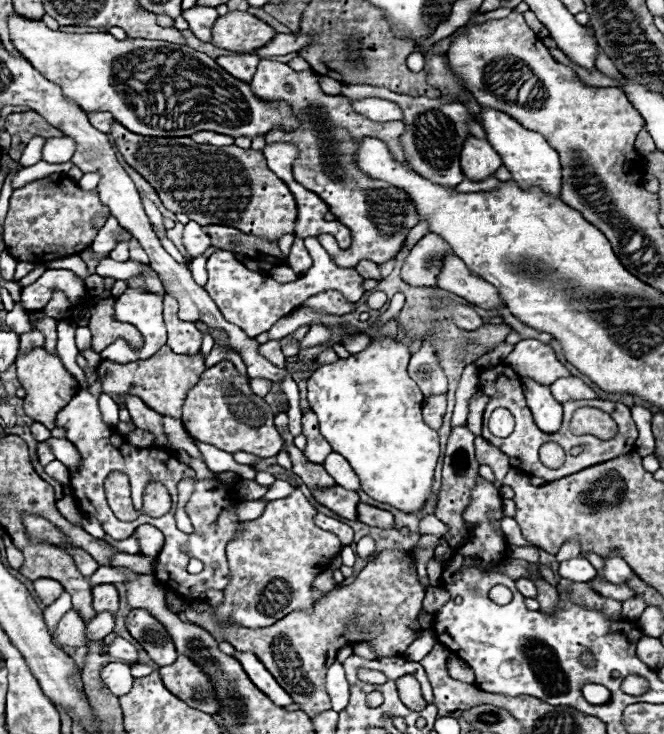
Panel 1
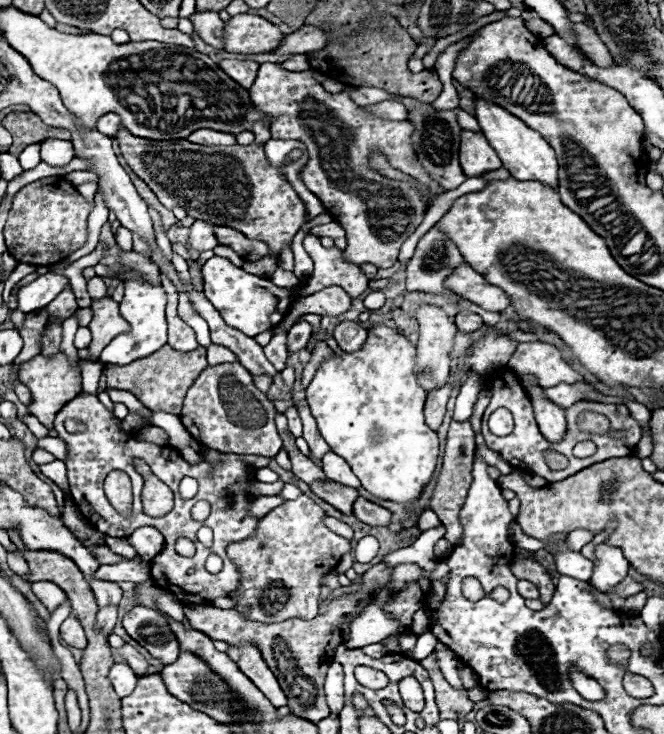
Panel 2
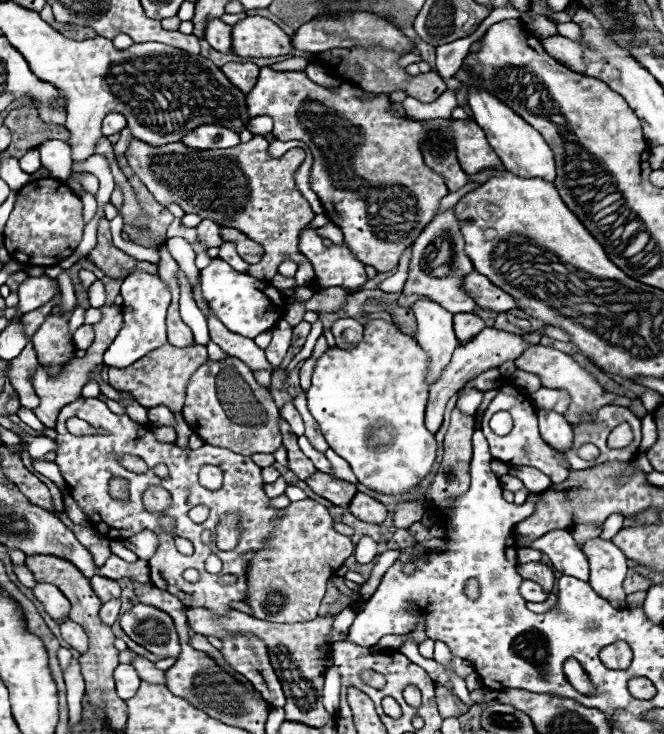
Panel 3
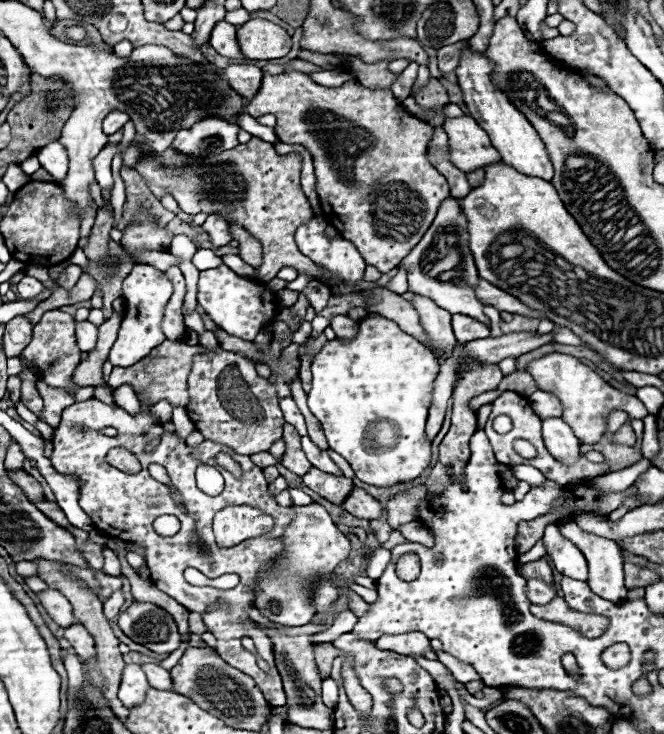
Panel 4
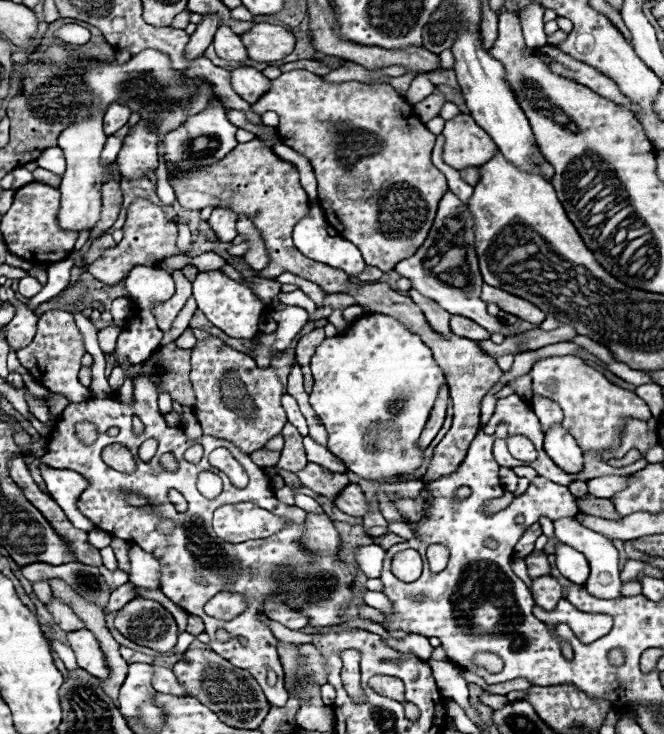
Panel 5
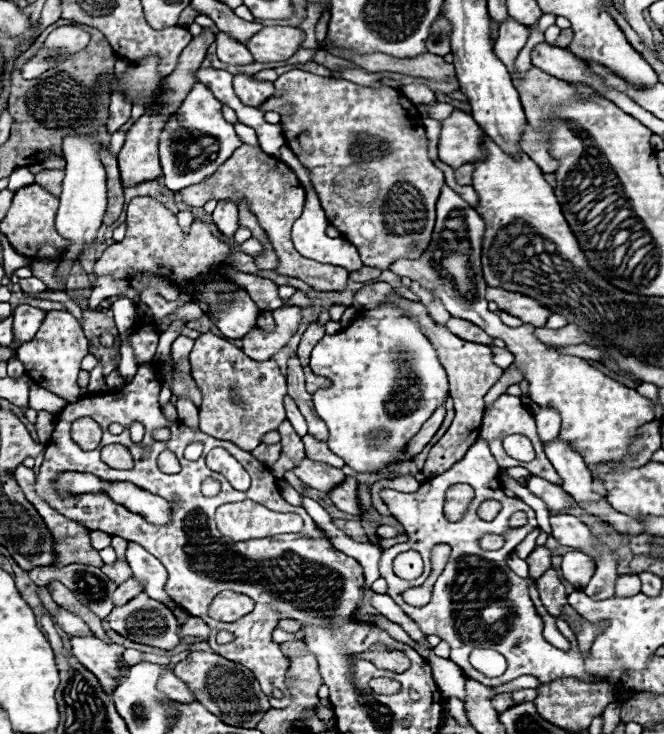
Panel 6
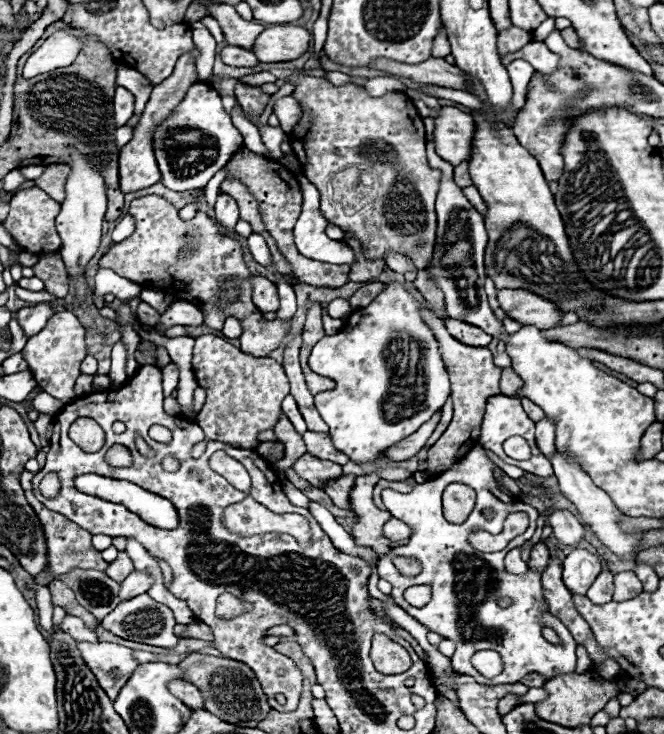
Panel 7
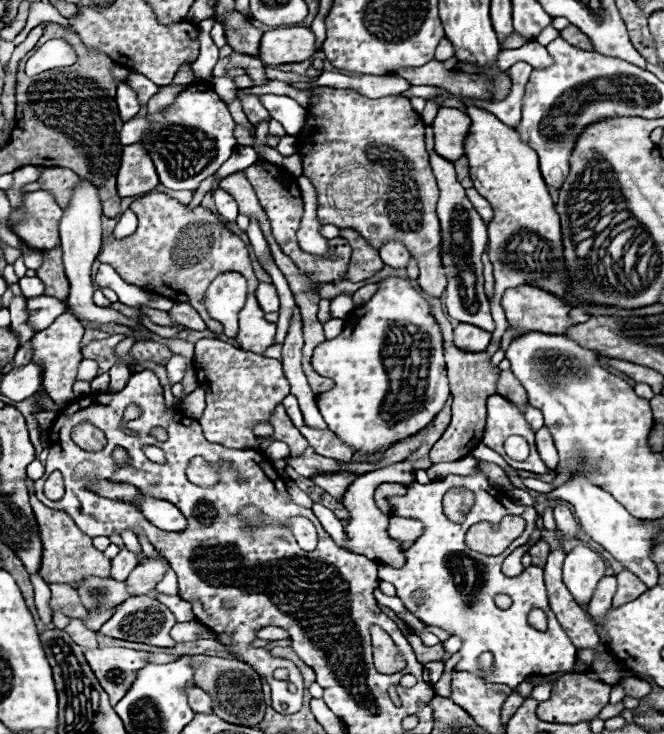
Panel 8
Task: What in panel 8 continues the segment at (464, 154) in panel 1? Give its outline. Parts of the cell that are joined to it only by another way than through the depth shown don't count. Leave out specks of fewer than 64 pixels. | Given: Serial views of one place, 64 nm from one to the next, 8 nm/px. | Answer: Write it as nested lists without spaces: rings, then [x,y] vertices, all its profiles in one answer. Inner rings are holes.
[[[440,108],[432,128],[434,128],[436,152],[442,158],[456,162],[458,158],[464,156],[462,142],[470,130],[470,118],[464,112],[456,108]]]

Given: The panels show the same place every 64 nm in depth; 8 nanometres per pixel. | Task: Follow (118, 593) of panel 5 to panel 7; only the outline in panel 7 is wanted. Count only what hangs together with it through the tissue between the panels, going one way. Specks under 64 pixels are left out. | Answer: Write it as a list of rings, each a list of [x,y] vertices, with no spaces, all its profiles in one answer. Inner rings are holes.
[[[134,570],[132,574],[128,574],[128,578],[122,582],[122,588],[120,588],[120,598],[122,600],[128,600],[128,598],[134,598],[134,596],[140,596],[144,592],[150,590],[152,586],[152,576],[148,572],[138,572]]]

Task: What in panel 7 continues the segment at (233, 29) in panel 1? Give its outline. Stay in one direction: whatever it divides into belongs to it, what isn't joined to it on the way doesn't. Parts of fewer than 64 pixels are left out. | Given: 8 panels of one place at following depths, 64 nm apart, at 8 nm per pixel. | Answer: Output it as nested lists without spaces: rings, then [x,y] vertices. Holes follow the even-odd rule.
[[[280,24],[280,26],[266,28],[256,38],[252,52],[264,64],[290,62],[308,52],[310,38],[312,38],[310,32],[302,26],[292,26],[292,24],[282,26]]]

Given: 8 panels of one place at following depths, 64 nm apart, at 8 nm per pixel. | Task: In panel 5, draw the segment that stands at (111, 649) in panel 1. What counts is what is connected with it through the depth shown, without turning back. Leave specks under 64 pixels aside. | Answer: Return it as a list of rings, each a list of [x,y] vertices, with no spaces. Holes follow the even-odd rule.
[[[156,666],[154,668],[154,682],[152,682],[152,686],[154,686],[156,692],[162,692],[162,694],[180,694],[180,696],[186,696],[184,688],[180,686],[180,682],[172,674],[172,670],[164,668],[164,666]]]

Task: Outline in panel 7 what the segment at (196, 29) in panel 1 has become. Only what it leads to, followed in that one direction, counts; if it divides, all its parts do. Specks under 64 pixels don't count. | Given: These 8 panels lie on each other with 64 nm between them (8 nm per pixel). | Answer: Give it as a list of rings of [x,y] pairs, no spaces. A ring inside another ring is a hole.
[[[226,46],[222,50],[222,60],[228,66],[244,66],[244,68],[254,68],[258,64],[258,58],[254,56],[254,52],[238,48],[238,46]]]

